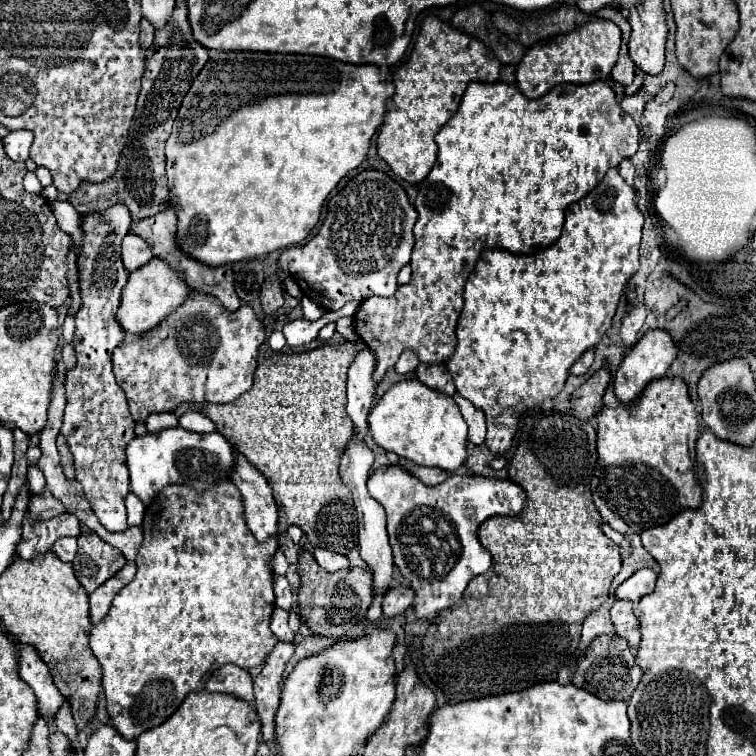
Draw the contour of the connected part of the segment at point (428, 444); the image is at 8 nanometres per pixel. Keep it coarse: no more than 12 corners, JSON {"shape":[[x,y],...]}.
{"shape":[[395,383],[369,413],[379,447],[455,471],[467,423],[451,397]]}

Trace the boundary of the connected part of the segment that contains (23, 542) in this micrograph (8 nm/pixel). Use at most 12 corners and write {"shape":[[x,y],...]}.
{"shape":[[71,513],[47,521],[23,517],[17,555],[35,559],[61,537],[77,537]]}

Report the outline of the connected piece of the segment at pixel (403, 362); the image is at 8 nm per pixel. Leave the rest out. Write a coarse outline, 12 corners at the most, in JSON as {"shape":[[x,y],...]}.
{"shape":[[407,351],[399,357],[401,375],[417,369],[419,359],[415,351]]}

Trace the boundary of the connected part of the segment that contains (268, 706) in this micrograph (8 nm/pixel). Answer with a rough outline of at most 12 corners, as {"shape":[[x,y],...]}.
{"shape":[[277,641],[255,677],[255,707],[265,743],[275,741],[281,673],[293,655]]}

